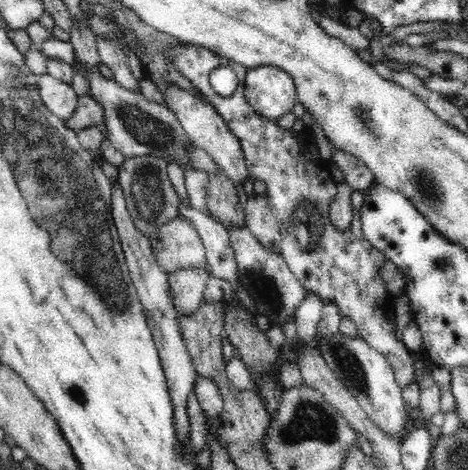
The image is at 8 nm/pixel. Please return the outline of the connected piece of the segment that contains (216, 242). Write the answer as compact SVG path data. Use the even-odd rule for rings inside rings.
M179 202L178 216L190 221L202 239L207 264L212 276L228 280L234 291L240 289L240 271L230 245L230 233L221 222L198 209Z

